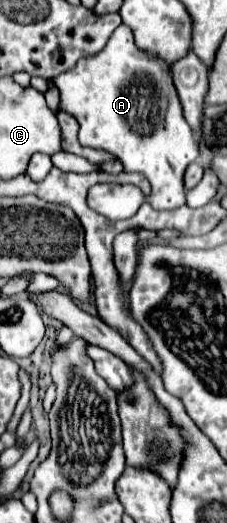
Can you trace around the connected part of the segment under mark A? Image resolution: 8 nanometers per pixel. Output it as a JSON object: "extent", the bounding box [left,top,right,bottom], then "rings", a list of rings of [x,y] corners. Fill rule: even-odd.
{"extent":[53,25,199,211],"rings":[[[121,25],[115,29],[113,37],[109,37],[105,49],[93,57],[81,59],[73,69],[61,73],[53,79],[55,85],[61,91],[61,103],[59,111],[69,113],[79,123],[79,143],[83,147],[103,149],[115,159],[121,161],[123,171],[129,173],[129,169],[143,173],[151,183],[151,205],[157,211],[169,211],[185,205],[185,187],[183,187],[183,173],[189,163],[199,159],[199,143],[193,137],[193,129],[187,125],[183,117],[183,107],[177,97],[171,69],[169,65],[143,51],[137,49],[133,41],[133,31],[127,25]]]}

